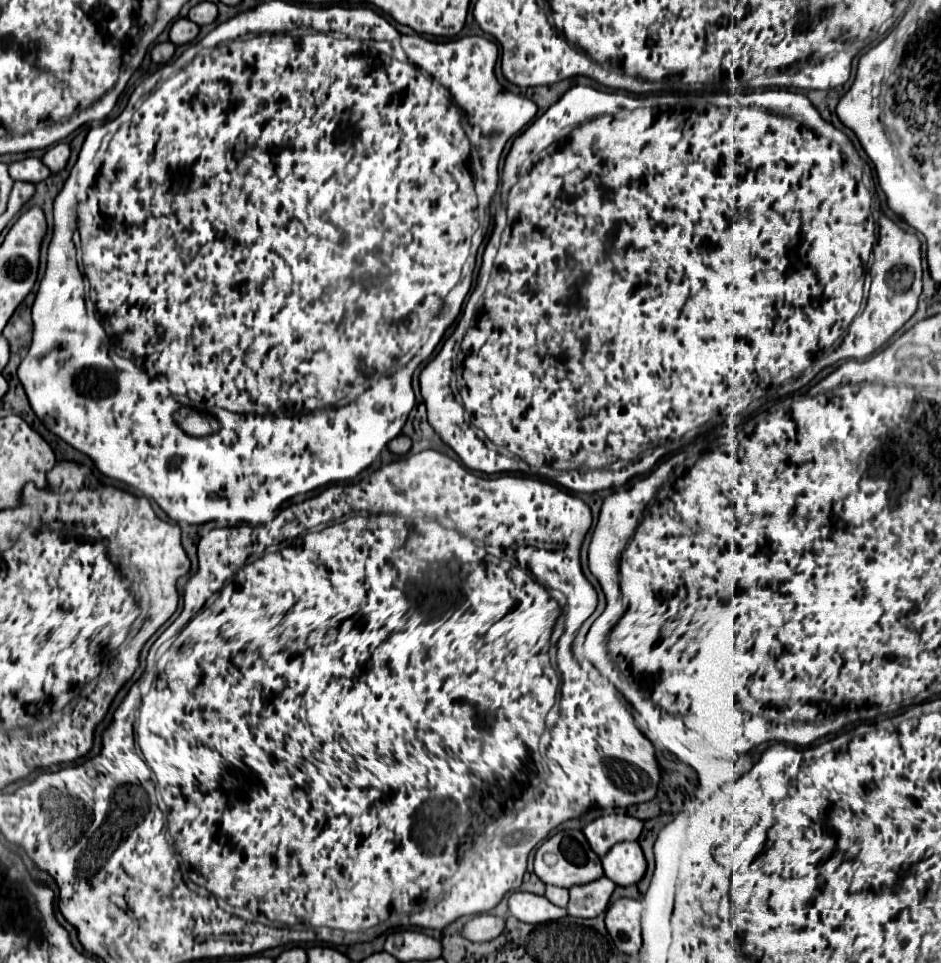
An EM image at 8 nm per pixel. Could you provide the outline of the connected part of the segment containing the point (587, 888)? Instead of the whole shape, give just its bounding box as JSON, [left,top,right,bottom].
[567,876,615,918]

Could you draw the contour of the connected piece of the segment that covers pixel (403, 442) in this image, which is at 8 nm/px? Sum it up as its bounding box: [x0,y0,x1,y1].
[387,436,411,454]

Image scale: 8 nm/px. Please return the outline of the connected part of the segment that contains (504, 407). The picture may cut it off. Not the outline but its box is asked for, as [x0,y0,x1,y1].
[419,86,923,492]

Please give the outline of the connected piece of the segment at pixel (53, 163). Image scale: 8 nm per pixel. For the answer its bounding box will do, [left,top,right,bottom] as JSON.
[43,142,69,174]

